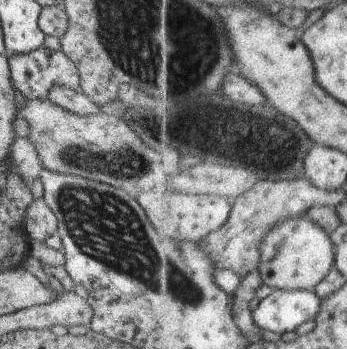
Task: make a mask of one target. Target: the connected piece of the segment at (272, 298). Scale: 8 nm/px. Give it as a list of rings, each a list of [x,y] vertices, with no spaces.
[[[272,290],[272,292],[263,298],[255,311],[252,312],[254,322],[259,329],[272,331],[273,333],[287,333],[295,331],[299,325],[307,323],[309,319],[316,319],[322,308],[322,299],[317,297],[315,292],[309,290]]]

